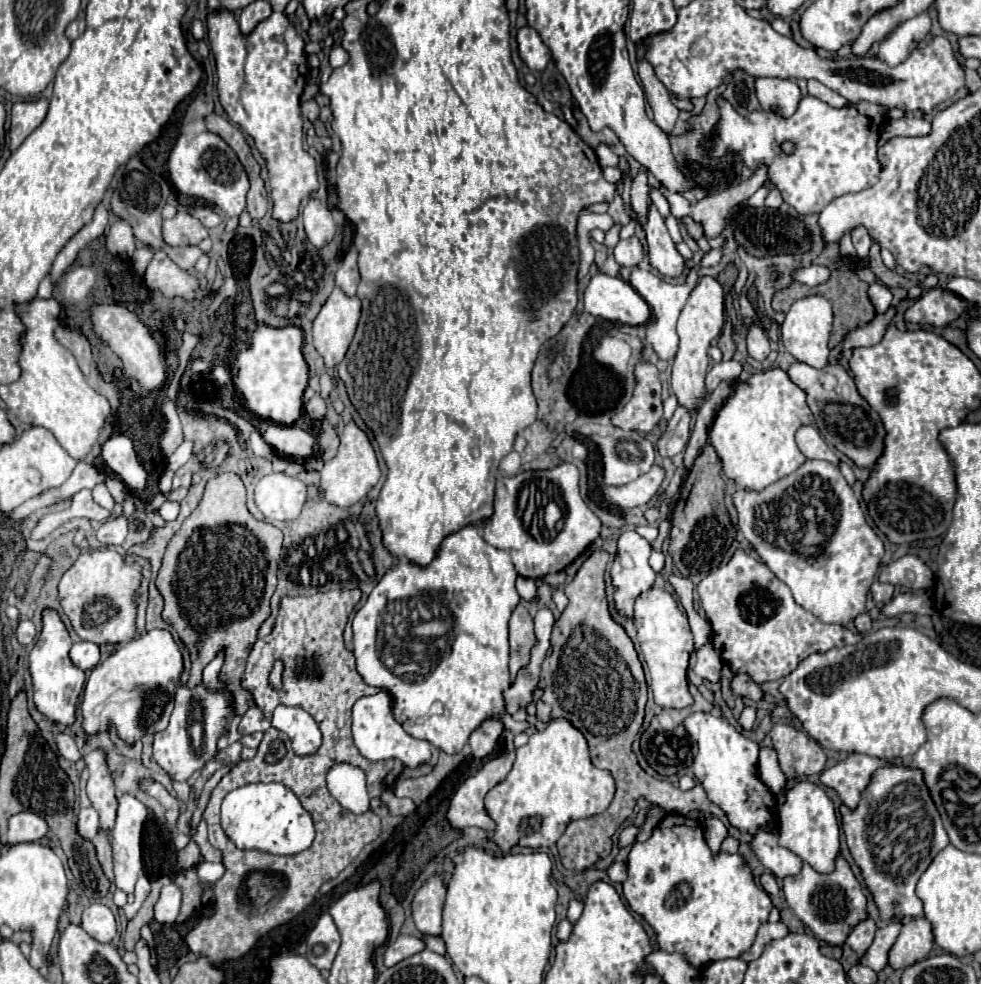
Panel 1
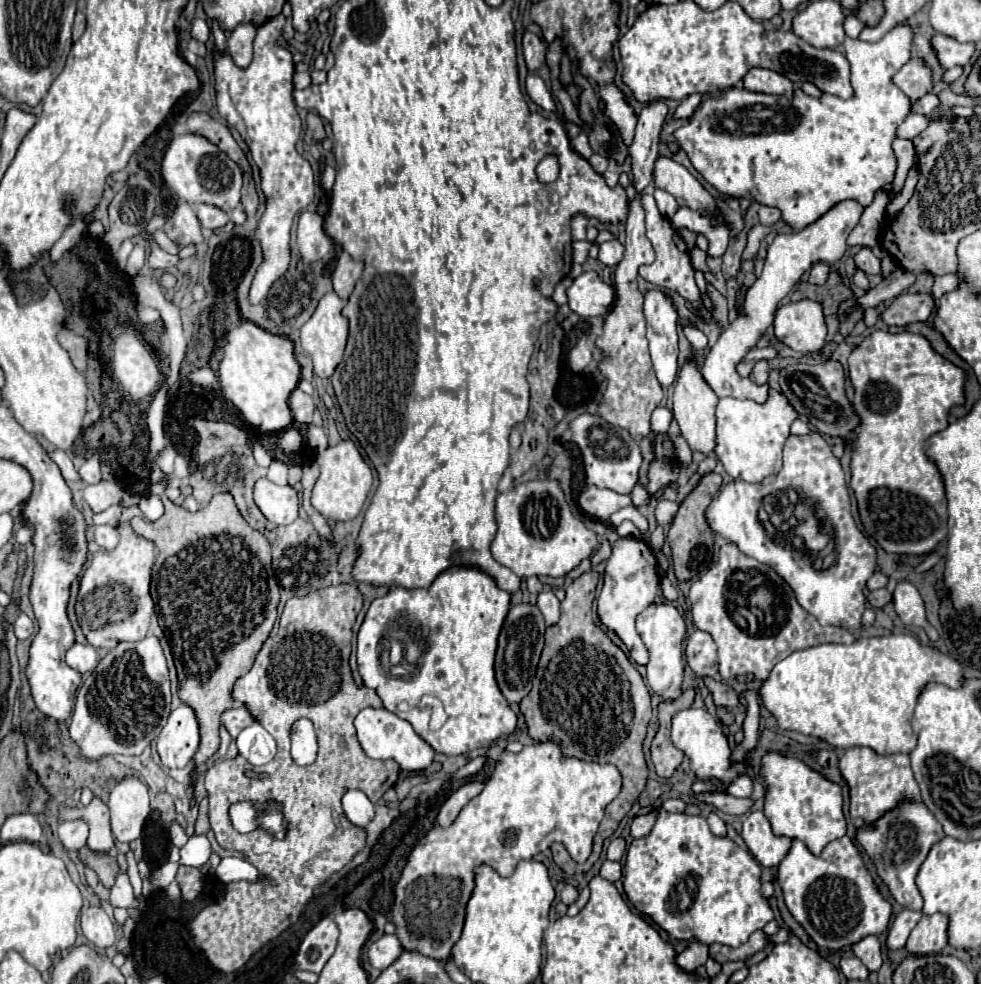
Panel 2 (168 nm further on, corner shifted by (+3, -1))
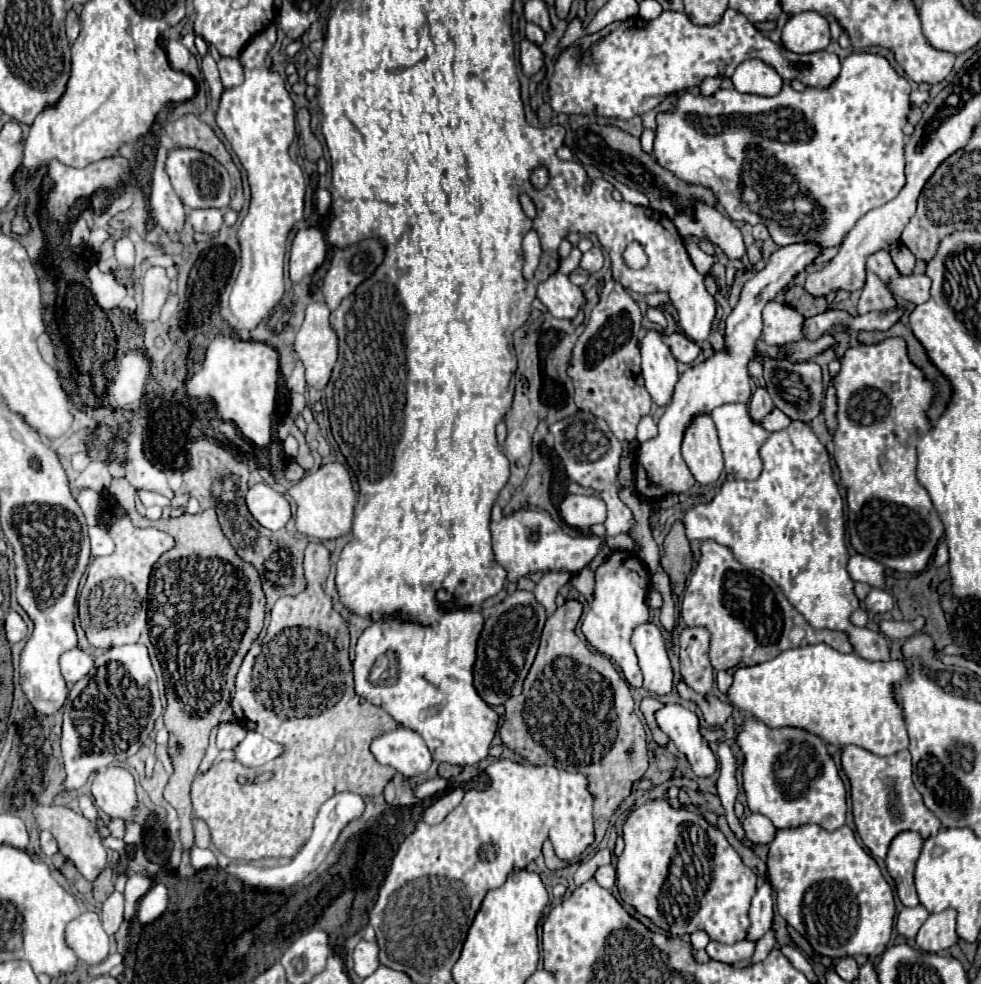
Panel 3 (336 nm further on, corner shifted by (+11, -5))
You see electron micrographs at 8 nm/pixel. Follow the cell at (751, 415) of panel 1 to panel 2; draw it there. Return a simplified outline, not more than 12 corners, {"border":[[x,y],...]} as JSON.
{"border":[[779,391],[767,403],[723,397],[715,455],[759,483],[783,465],[797,419]]}

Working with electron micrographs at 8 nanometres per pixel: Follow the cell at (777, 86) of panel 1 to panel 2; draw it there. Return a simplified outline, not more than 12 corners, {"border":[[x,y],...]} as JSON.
{"border":[[749,69],[745,89],[793,95],[793,83],[777,71]]}

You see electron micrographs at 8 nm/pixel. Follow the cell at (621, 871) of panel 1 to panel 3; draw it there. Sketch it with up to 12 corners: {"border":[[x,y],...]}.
{"border":[[613,865],[599,867],[595,881],[611,889],[615,883]]}

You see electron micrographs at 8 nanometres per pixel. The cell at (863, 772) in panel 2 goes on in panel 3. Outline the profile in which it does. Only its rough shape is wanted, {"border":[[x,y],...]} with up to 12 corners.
{"border":[[841,753],[853,821],[873,857],[939,819],[911,781],[911,755]]}

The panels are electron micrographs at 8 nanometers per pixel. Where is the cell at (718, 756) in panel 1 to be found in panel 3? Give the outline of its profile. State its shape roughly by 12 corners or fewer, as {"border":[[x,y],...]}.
{"border":[[667,703],[655,713],[661,731],[697,777],[715,773],[717,757],[701,737],[699,717]]}

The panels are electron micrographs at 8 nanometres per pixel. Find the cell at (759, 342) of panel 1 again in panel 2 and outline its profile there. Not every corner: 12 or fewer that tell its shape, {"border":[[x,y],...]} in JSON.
{"border":[[759,361],[753,369],[753,381],[767,385],[769,365]]}

